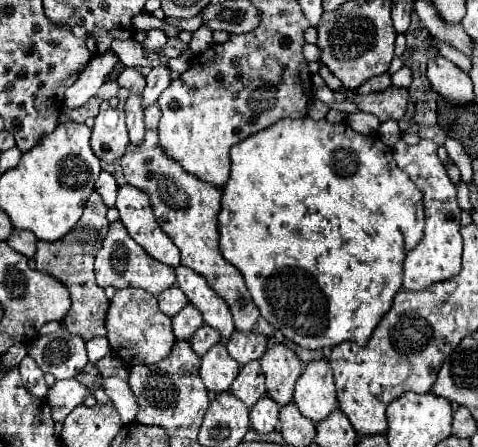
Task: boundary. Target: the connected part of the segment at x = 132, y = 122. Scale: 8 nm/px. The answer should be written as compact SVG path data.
M131 95L127 99L125 115L127 115L127 129L129 129L129 141L131 141L131 145L141 145L143 143L143 135L145 135L141 97Z

